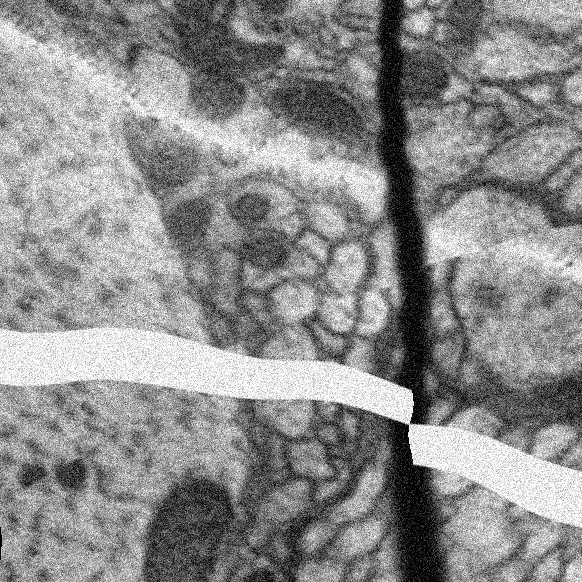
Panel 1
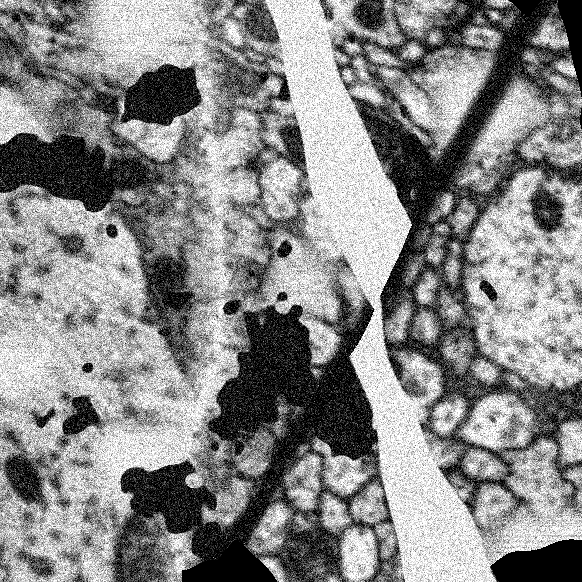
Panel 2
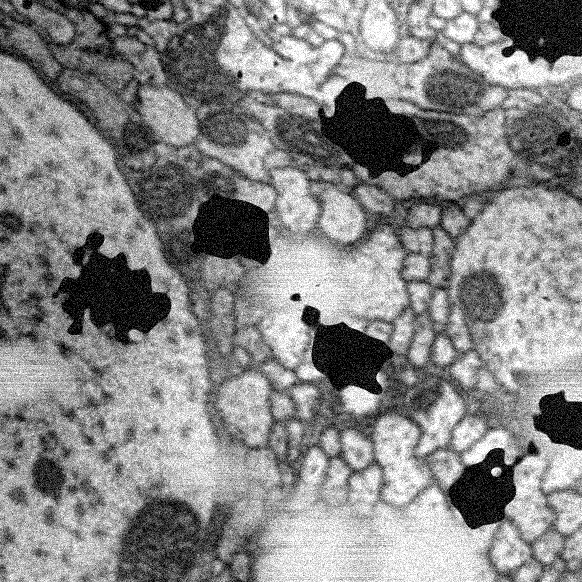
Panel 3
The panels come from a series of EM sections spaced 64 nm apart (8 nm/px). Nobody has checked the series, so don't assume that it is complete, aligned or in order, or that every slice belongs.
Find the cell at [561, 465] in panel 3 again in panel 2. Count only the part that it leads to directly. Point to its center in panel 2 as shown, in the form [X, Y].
[575, 438]

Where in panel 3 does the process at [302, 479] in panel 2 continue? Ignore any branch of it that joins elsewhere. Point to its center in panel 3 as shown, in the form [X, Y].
[365, 489]

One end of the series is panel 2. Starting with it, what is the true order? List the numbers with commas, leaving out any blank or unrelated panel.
2, 1, 3

